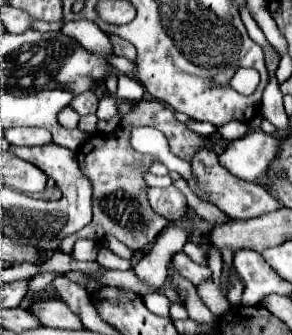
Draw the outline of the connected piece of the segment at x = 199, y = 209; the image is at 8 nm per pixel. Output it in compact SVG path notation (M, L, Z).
M179 180L179 182L175 182L175 186L187 196L187 202L189 202L189 206L197 212L197 216L203 216L205 220L209 220L209 222L217 223L218 225L222 225L231 220L226 214L217 208L217 206L213 206L213 204L205 204L205 202L201 202L191 190L189 190L189 186L187 186L187 182L185 180Z

